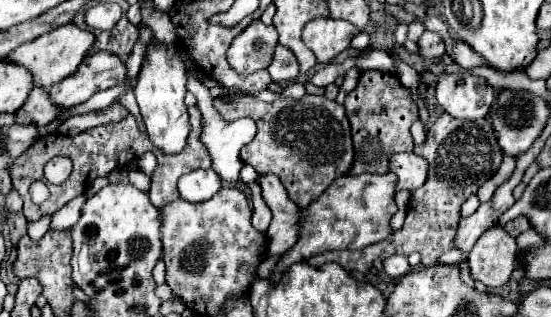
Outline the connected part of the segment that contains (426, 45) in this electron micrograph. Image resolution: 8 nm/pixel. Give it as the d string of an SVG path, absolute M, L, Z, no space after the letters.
M426 30L426 32L420 36L418 44L420 44L420 56L422 56L422 58L434 60L434 58L440 58L440 56L446 52L446 44L444 44L444 40L440 38L440 34L436 34L436 32L428 32L428 30Z

